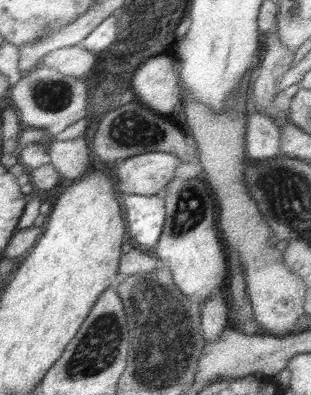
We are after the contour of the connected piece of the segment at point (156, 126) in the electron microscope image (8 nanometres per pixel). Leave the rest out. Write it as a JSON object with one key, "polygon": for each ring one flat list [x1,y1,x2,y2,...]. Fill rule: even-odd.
{"polygon":[[128,102,112,112,108,112,100,122,92,136,92,148,90,154,102,162,114,162,114,160,126,160,134,158,138,154,148,152,164,152,178,156,180,162,190,162,190,156,200,156,198,148,190,142,190,138,184,134,178,122,166,122,168,116,160,116,146,106,142,108,140,102]]}

